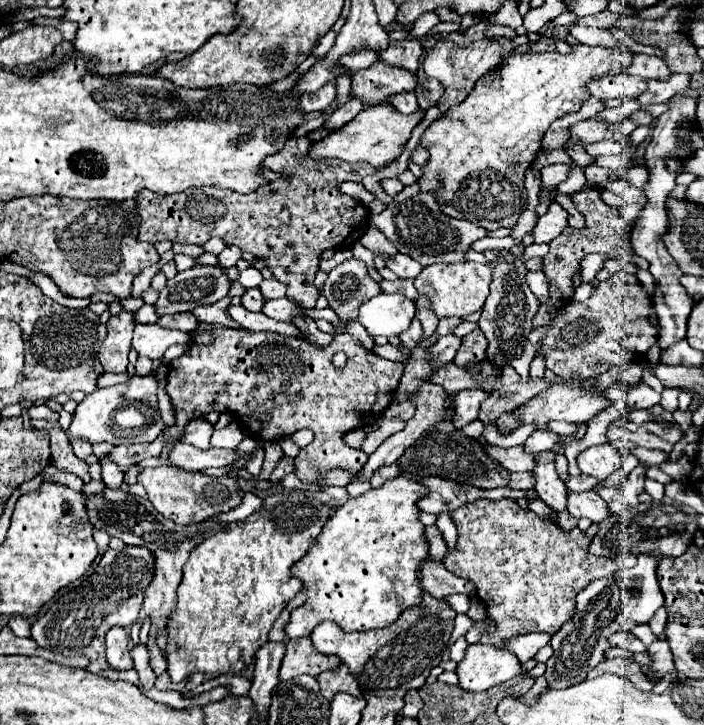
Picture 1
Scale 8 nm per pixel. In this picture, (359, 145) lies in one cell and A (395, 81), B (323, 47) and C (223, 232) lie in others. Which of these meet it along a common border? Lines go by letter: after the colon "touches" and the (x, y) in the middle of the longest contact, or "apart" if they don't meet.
A: touches (375, 104)
B: apart
C: touches (339, 158)

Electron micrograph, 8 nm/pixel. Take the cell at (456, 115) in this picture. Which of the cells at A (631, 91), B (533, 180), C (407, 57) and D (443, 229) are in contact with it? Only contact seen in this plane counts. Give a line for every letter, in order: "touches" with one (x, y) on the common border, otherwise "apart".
A: touches (597, 77)
B: touches (525, 187)
C: apart
D: touches (447, 214)

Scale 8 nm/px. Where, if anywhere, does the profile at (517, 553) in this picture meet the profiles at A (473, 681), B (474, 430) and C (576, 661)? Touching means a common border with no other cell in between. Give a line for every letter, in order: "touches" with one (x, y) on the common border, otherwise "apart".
A: touches (491, 646)
B: apart
C: touches (576, 598)

